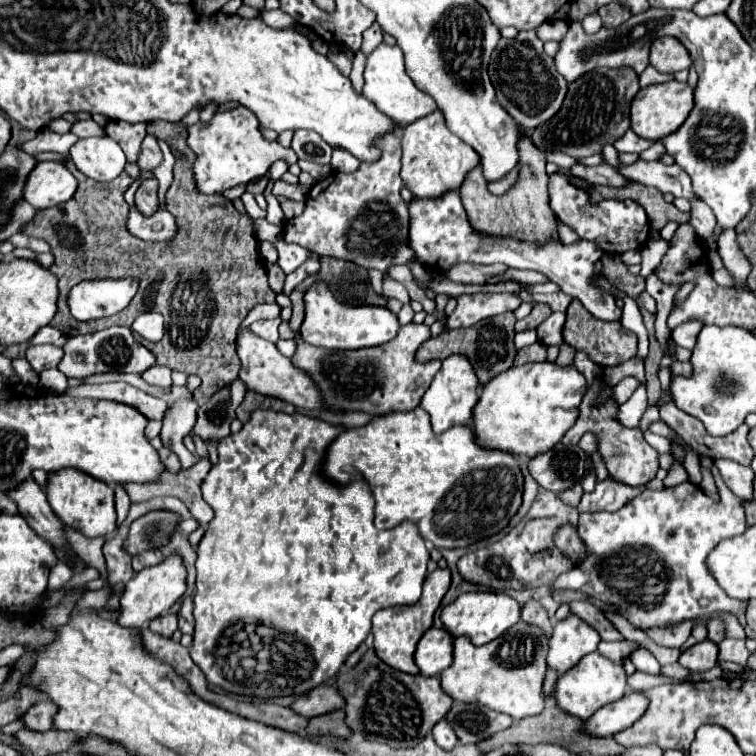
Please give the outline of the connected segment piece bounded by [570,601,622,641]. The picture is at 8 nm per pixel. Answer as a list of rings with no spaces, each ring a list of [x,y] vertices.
[[[572,601],[570,603],[570,613],[572,615],[578,615],[584,623],[590,623],[590,627],[594,627],[604,641],[620,641],[622,639],[622,635],[614,629],[614,625],[592,603]]]

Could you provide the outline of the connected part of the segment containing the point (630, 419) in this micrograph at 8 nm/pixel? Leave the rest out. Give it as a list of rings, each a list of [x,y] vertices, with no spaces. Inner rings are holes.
[[[640,384],[626,403],[619,406],[616,419],[629,428],[639,427],[642,415],[648,407],[646,387]]]

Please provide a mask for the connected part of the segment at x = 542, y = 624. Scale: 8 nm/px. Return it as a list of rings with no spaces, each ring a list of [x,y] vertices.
[[[532,599],[532,601],[522,605],[522,619],[526,623],[530,623],[530,625],[540,627],[548,635],[552,635],[552,625],[550,625],[550,619],[548,619],[548,613],[546,613],[546,609],[538,601]]]

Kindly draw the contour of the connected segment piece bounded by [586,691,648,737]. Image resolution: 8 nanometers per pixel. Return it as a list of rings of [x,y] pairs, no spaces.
[[[630,691],[622,699],[614,701],[612,707],[602,707],[590,721],[586,721],[586,731],[596,737],[612,737],[614,733],[630,727],[636,719],[646,713],[648,699],[642,691]]]

